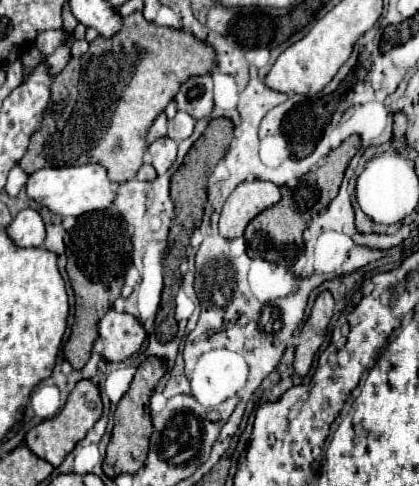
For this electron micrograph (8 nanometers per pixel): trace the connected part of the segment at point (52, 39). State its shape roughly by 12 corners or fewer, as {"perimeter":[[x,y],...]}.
{"perimeter":[[63,29],[45,31],[35,39],[43,55],[55,51],[65,37]]}

